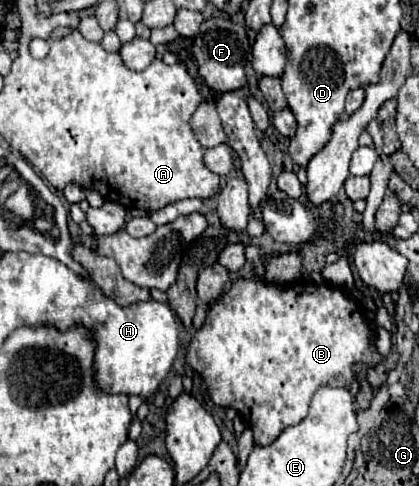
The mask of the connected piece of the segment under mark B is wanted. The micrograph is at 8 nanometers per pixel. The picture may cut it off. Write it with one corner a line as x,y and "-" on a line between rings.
238,279
210,305
204,325
190,341
186,361
194,371
204,375
212,401
220,407
236,409
244,423
252,425
256,445
270,445
286,427
306,417
310,397
318,387
350,387
354,379
352,363
368,363
374,367
380,361
374,335
374,329
366,325
364,307
336,285
328,287
316,285
314,281
296,281
278,289
266,281

